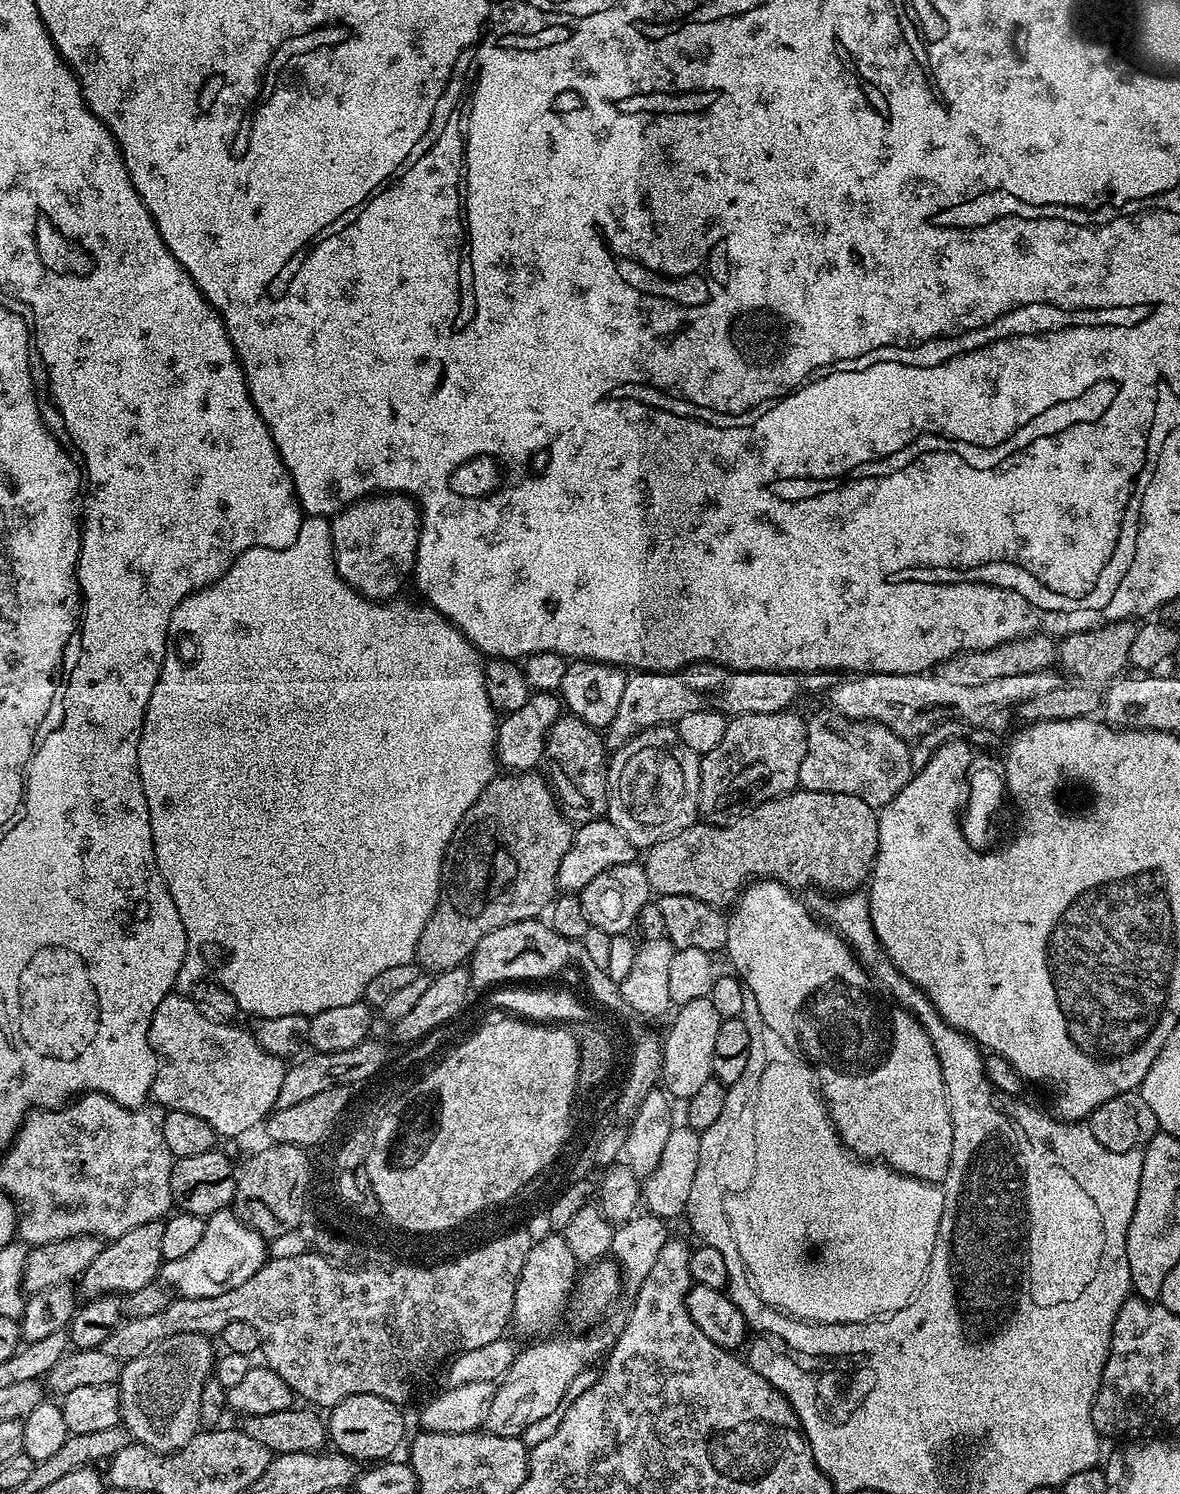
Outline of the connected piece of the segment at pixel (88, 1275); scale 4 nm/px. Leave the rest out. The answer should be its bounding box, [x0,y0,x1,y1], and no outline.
[78,1223,162,1298]

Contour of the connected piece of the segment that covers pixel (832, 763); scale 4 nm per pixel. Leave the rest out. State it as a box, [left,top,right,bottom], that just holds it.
[799,710,914,809]

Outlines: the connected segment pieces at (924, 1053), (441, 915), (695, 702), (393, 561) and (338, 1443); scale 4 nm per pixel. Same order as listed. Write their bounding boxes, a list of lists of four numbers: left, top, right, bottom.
[[822,1014,954,1185],[414,770,574,974],[606,671,706,749],[331,492,420,602],[326,1394,404,1462]]

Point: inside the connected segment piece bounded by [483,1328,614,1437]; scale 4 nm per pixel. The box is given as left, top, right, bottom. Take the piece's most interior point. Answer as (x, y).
(535, 1384)

